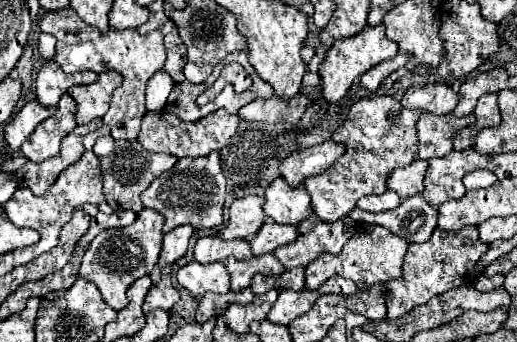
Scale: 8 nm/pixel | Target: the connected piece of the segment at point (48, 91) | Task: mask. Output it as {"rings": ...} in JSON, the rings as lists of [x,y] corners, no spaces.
{"rings":[[[54,59],[46,61],[44,67],[38,73],[36,79],[36,97],[42,105],[56,105],[60,97],[74,85],[88,85],[98,79],[92,71],[80,71],[80,73],[64,73],[58,69],[58,63]]]}

